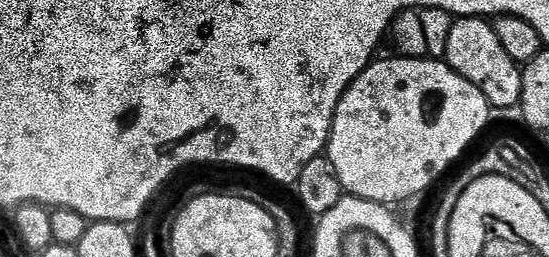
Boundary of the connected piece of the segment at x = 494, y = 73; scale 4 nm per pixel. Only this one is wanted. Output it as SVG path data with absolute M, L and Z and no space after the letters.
M465 16L454 21L449 32L448 46L445 47L445 63L461 78L473 82L481 94L491 103L492 109L518 109L521 98L521 78L523 69L501 47L495 33L495 25L490 19L478 16Z

